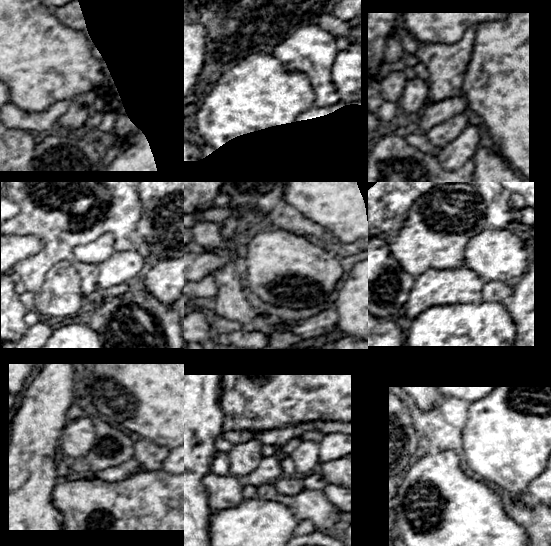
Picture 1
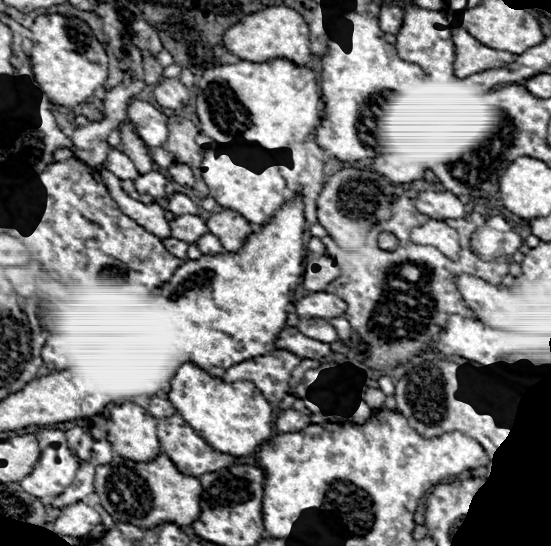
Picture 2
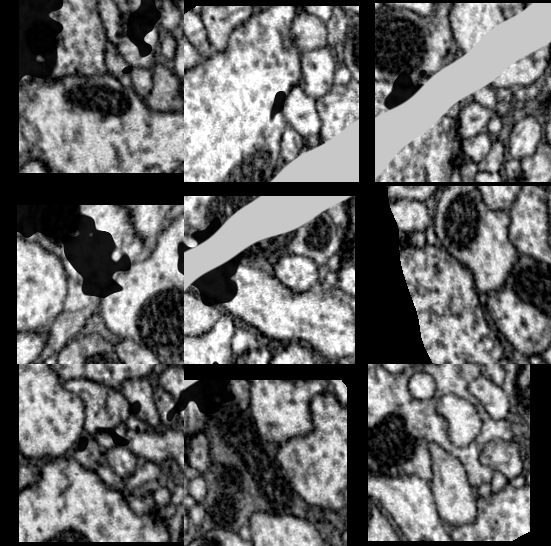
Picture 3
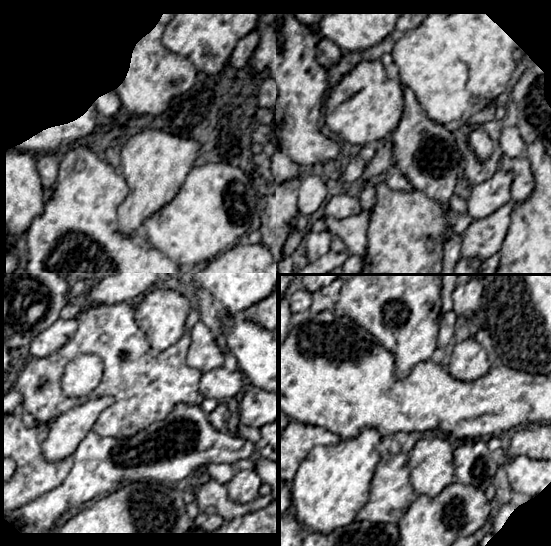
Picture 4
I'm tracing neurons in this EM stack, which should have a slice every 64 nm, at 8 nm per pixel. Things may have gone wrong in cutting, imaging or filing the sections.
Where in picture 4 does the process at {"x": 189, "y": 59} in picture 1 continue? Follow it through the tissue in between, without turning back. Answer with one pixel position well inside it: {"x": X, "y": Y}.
{"x": 155, "y": 164}

